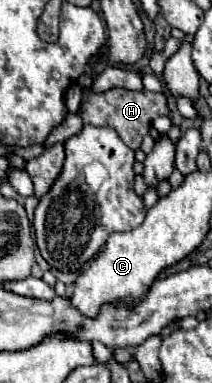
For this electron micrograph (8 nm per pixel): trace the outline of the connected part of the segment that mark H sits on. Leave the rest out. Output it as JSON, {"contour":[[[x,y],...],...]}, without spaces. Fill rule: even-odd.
{"contour":[[[114,87],[108,89],[104,93],[92,93],[86,97],[86,101],[82,101],[80,105],[80,115],[84,119],[84,123],[90,125],[108,125],[112,129],[116,129],[116,133],[120,135],[120,139],[132,149],[140,149],[140,141],[142,137],[150,131],[150,125],[156,117],[160,115],[168,115],[168,101],[164,93],[154,93],[154,91],[130,91],[130,89],[122,89],[122,87]]]}

